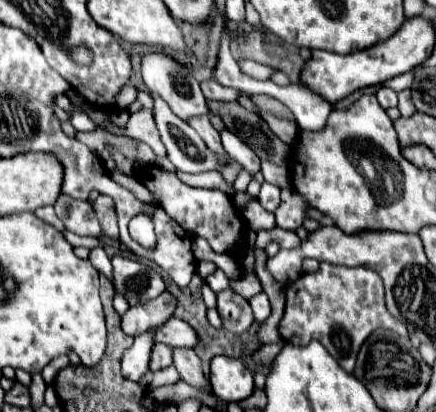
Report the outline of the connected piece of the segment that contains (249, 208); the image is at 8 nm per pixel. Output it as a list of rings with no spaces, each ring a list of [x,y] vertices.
[[[250,199],[250,201],[246,203],[243,218],[246,225],[248,225],[250,229],[254,229],[254,231],[260,231],[260,229],[272,231],[272,229],[276,229],[274,213],[266,213],[256,199]]]

